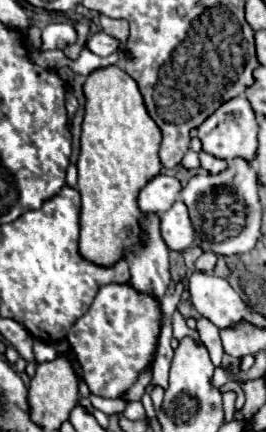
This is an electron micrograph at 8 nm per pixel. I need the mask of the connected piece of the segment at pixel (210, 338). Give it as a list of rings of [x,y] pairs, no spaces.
[[[199,318],[199,320],[197,320],[197,334],[199,334],[201,342],[209,348],[211,362],[213,362],[215,366],[221,366],[223,346],[221,346],[221,338],[219,338],[219,330],[217,330],[217,326],[211,324],[207,318]]]

